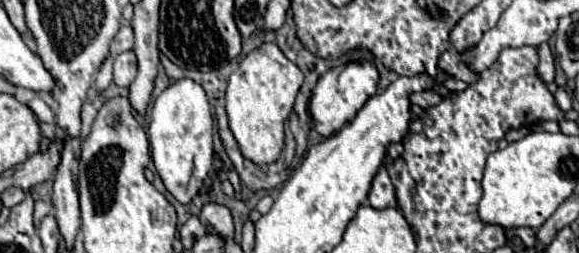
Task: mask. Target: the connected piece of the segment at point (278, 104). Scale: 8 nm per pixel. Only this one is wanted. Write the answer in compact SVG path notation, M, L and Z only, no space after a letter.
M263 43L239 61L239 69L229 77L225 103L229 127L247 159L261 165L273 163L279 157L283 149L283 125L293 109L301 83L301 69L289 61L275 43Z

